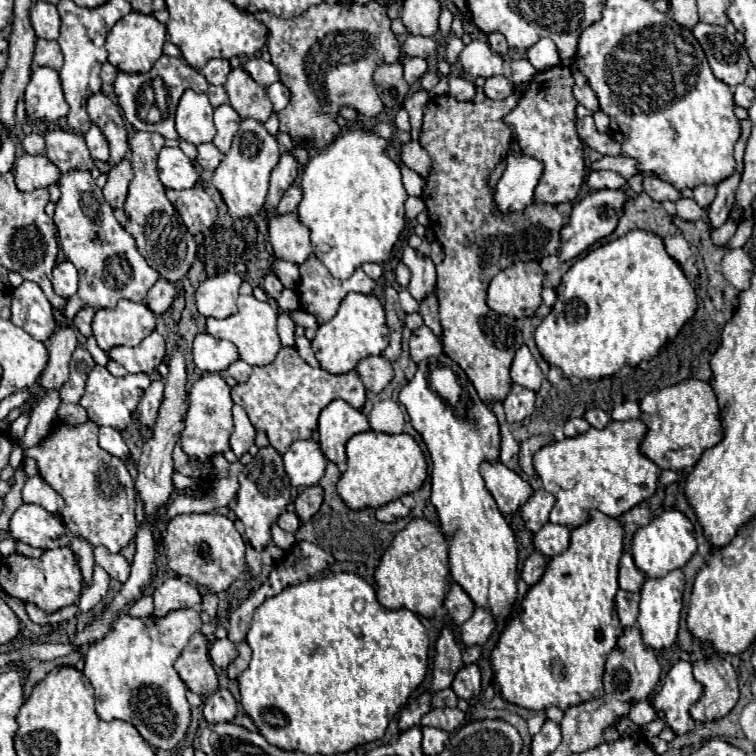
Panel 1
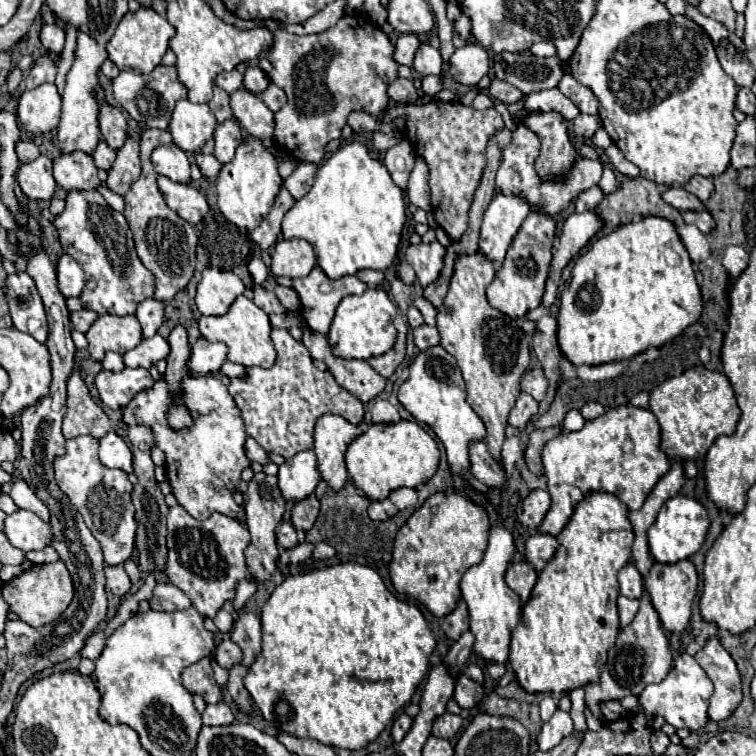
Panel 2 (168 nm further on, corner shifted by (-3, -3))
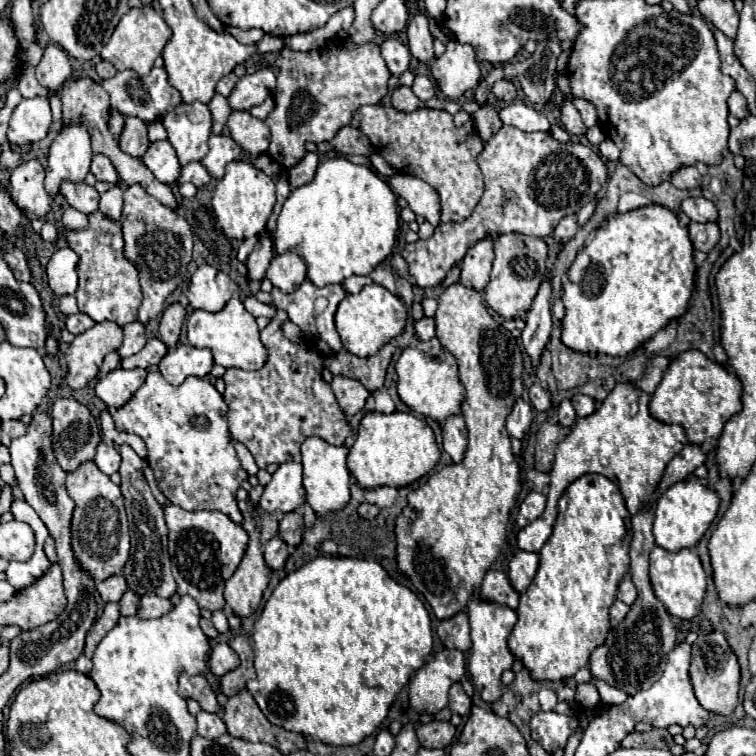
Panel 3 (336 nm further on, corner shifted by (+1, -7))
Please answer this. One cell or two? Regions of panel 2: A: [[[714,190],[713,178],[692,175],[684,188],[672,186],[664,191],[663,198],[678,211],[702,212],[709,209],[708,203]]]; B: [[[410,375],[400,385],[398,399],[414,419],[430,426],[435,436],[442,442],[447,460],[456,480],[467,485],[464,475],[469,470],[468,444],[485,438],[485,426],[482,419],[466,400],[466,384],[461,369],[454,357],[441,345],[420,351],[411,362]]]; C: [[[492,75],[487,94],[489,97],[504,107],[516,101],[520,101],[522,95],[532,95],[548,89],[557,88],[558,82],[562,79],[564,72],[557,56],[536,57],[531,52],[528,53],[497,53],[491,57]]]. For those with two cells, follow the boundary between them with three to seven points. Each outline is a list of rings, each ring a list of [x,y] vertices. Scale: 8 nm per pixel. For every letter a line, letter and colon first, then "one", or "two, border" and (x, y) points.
A: two, border (683, 188), (695, 194), (707, 205)
B: one
C: two, border (492, 77), (505, 80), (524, 93)

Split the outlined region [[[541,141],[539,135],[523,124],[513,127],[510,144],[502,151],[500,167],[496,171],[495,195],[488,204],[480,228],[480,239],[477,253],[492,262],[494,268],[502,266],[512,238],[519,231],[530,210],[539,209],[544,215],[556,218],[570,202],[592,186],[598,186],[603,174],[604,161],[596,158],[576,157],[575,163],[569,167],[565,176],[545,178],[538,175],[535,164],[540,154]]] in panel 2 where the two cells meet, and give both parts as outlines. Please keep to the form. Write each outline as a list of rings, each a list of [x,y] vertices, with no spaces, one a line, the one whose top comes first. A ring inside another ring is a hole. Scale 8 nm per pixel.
[[[523,124],[513,127],[510,144],[502,151],[500,167],[496,171],[495,192],[504,195],[520,197],[528,203],[531,210],[539,209],[544,215],[556,218],[560,211],[564,211],[570,202],[592,186],[598,186],[603,174],[604,161],[596,158],[576,157],[575,163],[569,167],[565,176],[545,178],[538,175],[535,164],[540,154],[541,141],[539,135]]]
[[[495,192],[484,213],[477,250],[477,253],[492,262],[494,268],[502,266],[512,238],[530,210],[528,203],[520,197]]]

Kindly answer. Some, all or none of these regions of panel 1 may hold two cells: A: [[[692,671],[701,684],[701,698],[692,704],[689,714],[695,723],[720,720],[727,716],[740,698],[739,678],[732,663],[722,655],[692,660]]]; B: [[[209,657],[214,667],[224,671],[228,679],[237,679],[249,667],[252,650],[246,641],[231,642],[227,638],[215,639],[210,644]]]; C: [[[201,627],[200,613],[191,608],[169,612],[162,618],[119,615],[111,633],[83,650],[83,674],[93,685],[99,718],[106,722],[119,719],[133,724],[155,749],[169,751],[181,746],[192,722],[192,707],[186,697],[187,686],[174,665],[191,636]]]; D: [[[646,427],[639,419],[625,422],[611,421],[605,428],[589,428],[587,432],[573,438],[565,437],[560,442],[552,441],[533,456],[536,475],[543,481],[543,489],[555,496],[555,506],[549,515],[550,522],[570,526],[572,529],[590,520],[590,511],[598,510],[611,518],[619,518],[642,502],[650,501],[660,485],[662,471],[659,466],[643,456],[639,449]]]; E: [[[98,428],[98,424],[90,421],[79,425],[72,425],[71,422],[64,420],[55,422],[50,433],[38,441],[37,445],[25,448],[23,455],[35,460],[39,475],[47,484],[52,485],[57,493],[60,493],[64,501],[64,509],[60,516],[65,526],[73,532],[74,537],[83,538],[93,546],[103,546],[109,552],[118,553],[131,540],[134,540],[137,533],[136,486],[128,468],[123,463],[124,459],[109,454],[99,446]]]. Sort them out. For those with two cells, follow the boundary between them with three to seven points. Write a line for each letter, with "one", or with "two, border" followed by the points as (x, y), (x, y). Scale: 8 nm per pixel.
A: one
B: two, border (236, 643), (237, 655), (223, 670)
C: one
D: one
E: one

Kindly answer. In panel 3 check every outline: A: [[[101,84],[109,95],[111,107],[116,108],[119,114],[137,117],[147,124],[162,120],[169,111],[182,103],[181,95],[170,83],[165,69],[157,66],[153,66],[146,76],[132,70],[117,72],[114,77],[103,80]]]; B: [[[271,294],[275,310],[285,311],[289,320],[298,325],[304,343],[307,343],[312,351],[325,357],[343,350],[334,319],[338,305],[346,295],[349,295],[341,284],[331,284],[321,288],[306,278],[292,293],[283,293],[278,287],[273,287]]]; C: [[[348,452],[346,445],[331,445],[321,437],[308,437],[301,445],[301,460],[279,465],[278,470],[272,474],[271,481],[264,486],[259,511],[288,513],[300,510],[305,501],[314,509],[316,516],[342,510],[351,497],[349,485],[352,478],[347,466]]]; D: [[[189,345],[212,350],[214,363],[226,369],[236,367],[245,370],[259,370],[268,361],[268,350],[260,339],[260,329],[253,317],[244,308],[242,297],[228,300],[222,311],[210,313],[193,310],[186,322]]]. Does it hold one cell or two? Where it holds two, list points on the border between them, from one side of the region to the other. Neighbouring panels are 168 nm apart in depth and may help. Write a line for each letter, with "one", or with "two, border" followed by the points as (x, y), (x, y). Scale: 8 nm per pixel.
A: one
B: one
C: two, border (300, 460), (302, 480), (305, 500)
D: one

